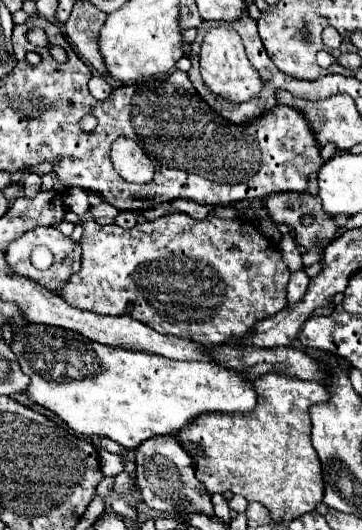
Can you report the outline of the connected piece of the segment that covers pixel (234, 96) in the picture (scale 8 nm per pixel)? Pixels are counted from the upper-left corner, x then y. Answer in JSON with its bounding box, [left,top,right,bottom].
[200,26,266,104]

